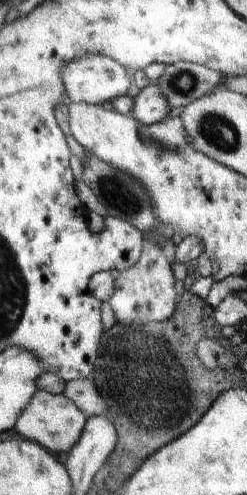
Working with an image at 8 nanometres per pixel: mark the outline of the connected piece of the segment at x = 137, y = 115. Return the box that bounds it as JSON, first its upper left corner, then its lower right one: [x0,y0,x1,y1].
[130,82,171,125]

